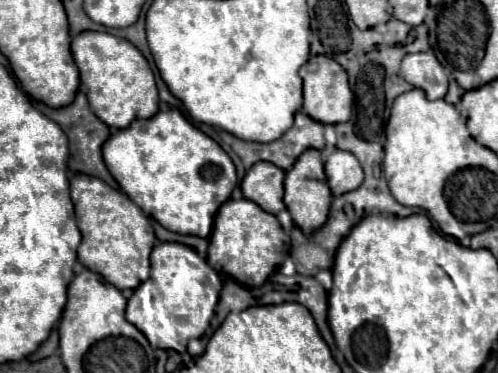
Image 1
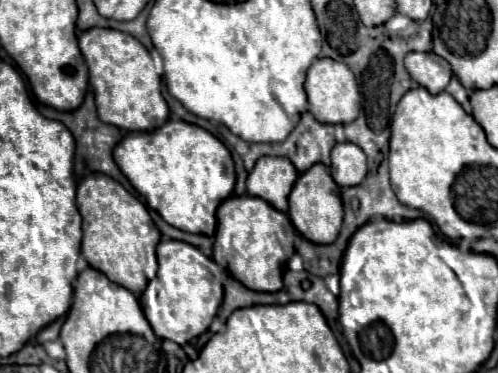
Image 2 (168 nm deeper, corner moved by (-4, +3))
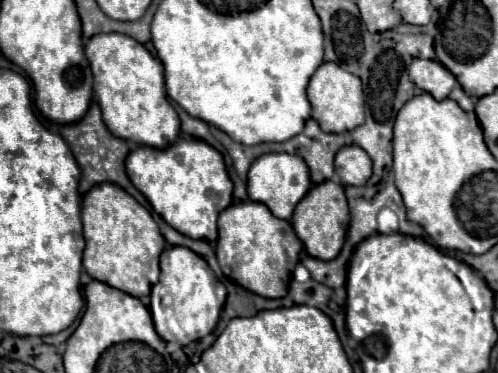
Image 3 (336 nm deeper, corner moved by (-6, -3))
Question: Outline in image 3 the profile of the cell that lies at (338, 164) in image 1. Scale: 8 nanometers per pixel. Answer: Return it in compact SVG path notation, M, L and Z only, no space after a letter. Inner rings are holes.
M343 146L335 156L335 172L343 186L363 186L371 176L371 158L359 146Z

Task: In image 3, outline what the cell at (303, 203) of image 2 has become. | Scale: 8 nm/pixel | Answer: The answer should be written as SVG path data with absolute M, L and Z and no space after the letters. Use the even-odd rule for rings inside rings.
M327 180L319 186L313 186L309 194L297 204L291 224L309 256L319 260L333 260L345 244L349 220L351 220L351 214L349 214L349 204L345 198L345 188L333 180Z

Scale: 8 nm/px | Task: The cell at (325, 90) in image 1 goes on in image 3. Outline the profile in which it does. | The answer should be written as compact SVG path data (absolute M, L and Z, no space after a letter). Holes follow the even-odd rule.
M323 62L317 72L311 76L307 86L307 96L313 106L313 118L325 132L349 132L355 130L365 120L365 100L363 100L363 86L361 80L349 72L345 72L335 62Z

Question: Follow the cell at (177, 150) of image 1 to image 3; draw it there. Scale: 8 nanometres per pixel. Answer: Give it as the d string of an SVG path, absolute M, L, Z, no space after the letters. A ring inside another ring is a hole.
M181 136L177 142L173 142L165 150L139 146L127 158L127 174L129 174L131 182L151 202L153 210L159 216L163 216L163 220L169 226L173 226L177 232L181 232L189 238L197 238L197 240L217 240L217 216L221 210L225 210L231 204L233 182L229 180L229 174L225 170L223 156L215 148L211 148L203 140L197 140L191 136Z

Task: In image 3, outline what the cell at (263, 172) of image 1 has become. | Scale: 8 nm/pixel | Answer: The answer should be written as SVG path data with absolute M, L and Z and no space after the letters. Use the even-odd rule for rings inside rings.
M269 152L259 156L249 168L249 180L247 180L249 198L253 202L267 204L267 208L271 208L271 212L283 220L291 218L297 202L309 192L309 188L311 188L311 176L301 156L287 152Z

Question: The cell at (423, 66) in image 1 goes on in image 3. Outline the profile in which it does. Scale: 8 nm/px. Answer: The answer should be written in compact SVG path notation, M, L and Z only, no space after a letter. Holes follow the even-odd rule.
M413 60L409 66L409 78L417 88L429 92L435 100L445 100L457 82L455 76L437 60Z

